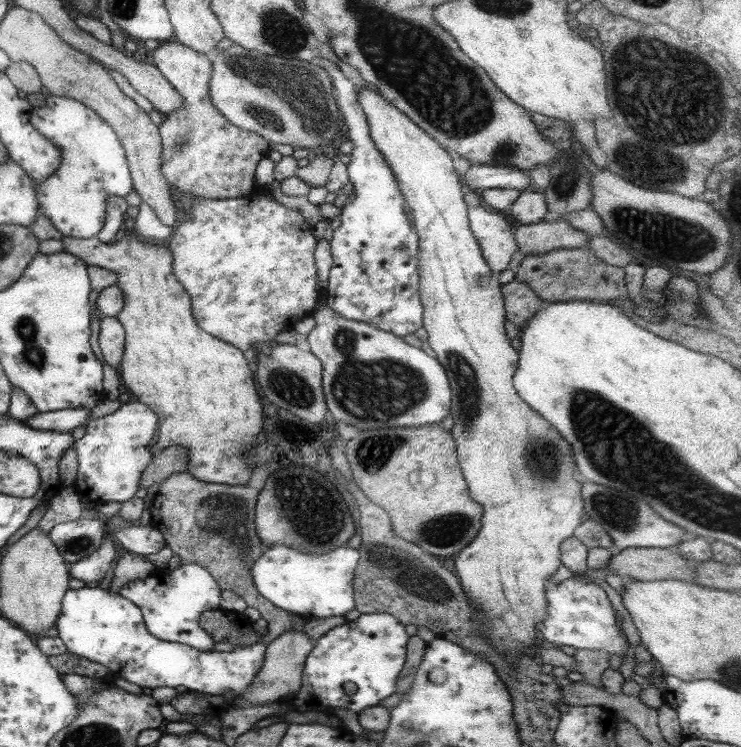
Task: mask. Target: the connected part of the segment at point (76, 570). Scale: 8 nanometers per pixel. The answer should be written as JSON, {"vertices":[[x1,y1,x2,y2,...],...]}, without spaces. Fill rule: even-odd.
{"vertices":[[104,538,97,549,89,556,83,557,78,562,72,562,68,573,70,578,87,582,100,582,103,580,103,575,109,568,111,562,115,558,115,547,110,540]]}

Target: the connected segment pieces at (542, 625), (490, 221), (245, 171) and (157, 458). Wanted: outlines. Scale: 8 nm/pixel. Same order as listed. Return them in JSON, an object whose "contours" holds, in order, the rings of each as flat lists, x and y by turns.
{"contours":[[[571,577,560,584,545,581,544,598,546,614,543,621,536,624,539,637,554,645,571,646,576,650,607,651,622,658,627,650,627,641,615,626,615,614,605,592,596,584]],[[484,205,466,206,468,225,487,266,497,274,507,268,517,245,509,225,500,212]],[[171,40,161,42,153,50,151,64,182,100,182,107,166,114,158,126,160,171,168,186,177,198,183,192,213,200,247,197,256,189,255,165,260,158,270,154,270,149,261,136,233,126,213,106,208,93,211,56]],[[163,447,155,451,150,463,141,472,138,488,147,488,152,484,161,483,170,475,185,471,186,466,186,447]]]}

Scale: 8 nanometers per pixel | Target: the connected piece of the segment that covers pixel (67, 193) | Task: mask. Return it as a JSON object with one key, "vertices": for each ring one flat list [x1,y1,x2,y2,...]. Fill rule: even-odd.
{"vertices":[[45,96,45,105,35,107,30,112,29,124,41,135,51,141,59,150,62,157,55,173,45,180,32,180,39,213,45,215,49,222,64,236,71,238,91,238,105,224,105,200,107,196,123,198,131,192,133,183,130,177,124,150,113,133,112,128,99,118,87,105,67,97]]}

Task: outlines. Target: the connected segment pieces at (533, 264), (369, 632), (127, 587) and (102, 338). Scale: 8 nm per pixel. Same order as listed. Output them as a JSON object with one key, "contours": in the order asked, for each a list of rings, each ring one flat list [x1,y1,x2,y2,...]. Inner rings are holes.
{"contours":[[[559,248,521,259,513,280,526,284,540,299,549,303,589,300,611,304,613,300,628,298,623,282,623,268,599,260,589,248]],[[359,614,359,618,329,629,319,638,313,640,313,648,304,662,303,675,300,680,302,685,295,693,287,693,283,697,283,701,299,713,308,710,323,712,329,708,329,704,333,710,341,708,341,710,351,710,355,713,364,708,379,705,383,699,396,692,397,677,406,659,408,638,403,626,389,614],[345,682,355,684,353,694,345,694,343,689]],[[180,564,174,569,157,569,143,580,126,582,118,592,123,598,137,605,142,612,145,629,161,641,190,646,201,652,211,651,214,640,198,625,198,618,203,611,219,608,220,588,213,577,197,564]],[[101,316,97,343,108,366,115,369,122,360,124,350,124,328,115,317]]]}

